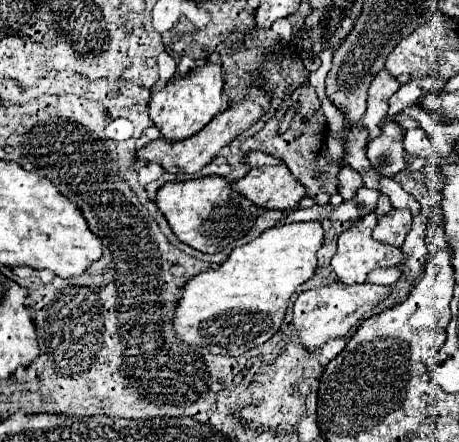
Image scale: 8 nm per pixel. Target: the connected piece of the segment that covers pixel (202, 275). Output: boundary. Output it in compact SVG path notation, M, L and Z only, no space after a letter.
M319 221L313 223L285 223L275 225L261 233L257 239L235 247L225 263L215 269L203 269L195 277L191 277L181 287L181 297L175 305L173 313L173 331L179 343L203 347L209 343L217 343L217 339L229 339L229 355L241 355L251 347L265 343L271 335L279 331L279 325L285 317L287 301L295 289L313 277L317 267L317 249L323 241L323 227Z

